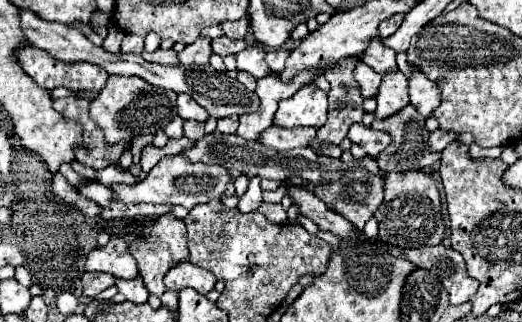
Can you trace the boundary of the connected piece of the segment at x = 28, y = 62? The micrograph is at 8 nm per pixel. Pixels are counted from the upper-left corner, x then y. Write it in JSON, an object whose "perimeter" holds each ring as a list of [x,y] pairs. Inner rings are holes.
{"perimeter":[[[23,46],[17,52],[17,60],[21,62],[23,70],[41,86],[47,90],[53,90],[57,86],[71,88],[75,92],[99,92],[109,74],[93,64],[77,64],[69,66],[65,62],[57,62],[55,58],[49,58],[43,50],[37,50],[35,46]]]}

